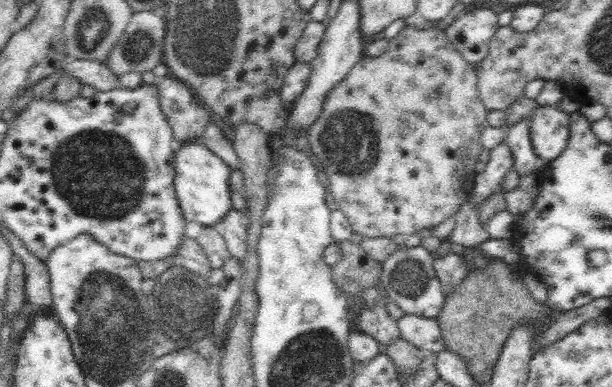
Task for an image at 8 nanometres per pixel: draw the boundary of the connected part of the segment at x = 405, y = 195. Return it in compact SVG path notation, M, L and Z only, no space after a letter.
M406 24L397 36L389 41L386 52L377 57L363 54L345 79L327 93L319 118L307 131L310 154L317 156L324 166L329 188L338 209L347 217L355 233L371 238L392 237L396 234L408 236L423 228L433 228L445 222L447 218L455 216L462 204L468 201L476 178L475 163L482 152L480 136L484 128L490 126L487 118L488 110L478 95L477 84L478 71L475 70L473 63L468 63L461 52L450 44L444 30L438 29L436 25L429 29L419 29L415 25Z

